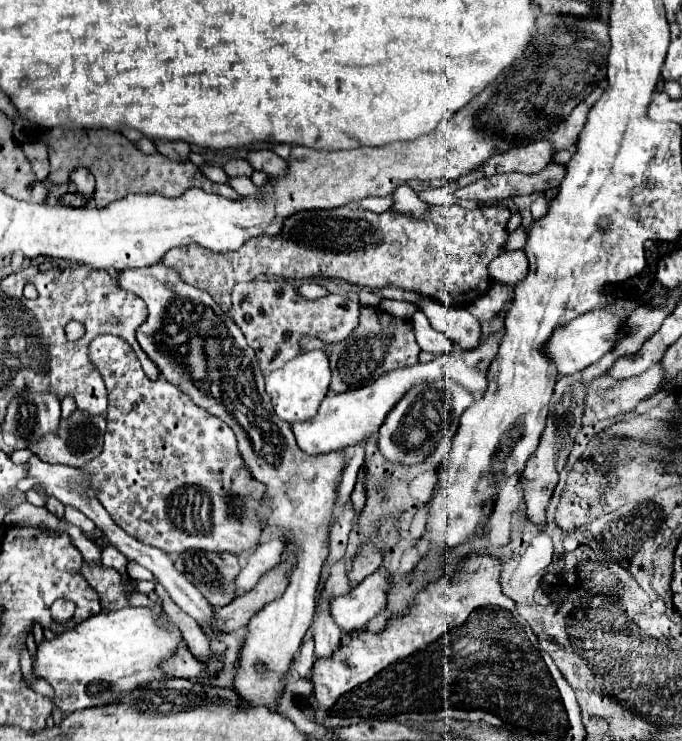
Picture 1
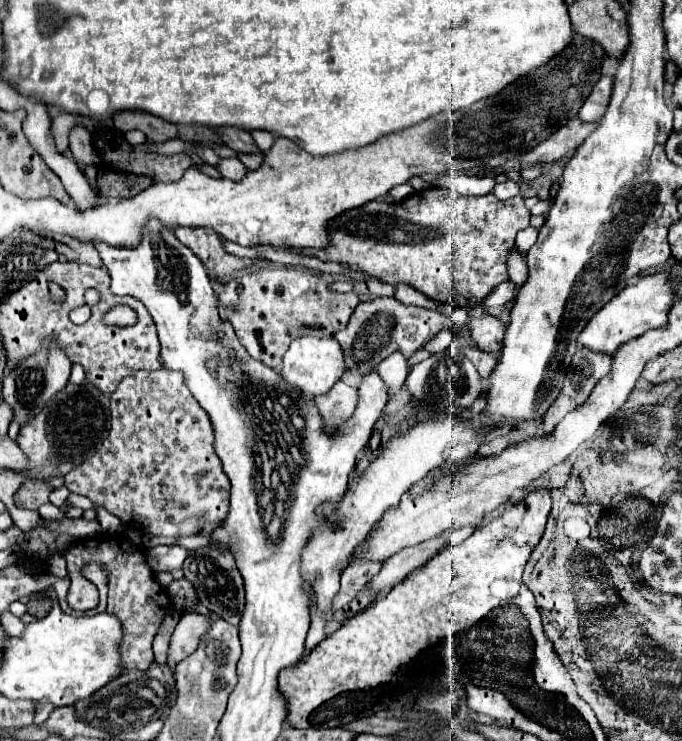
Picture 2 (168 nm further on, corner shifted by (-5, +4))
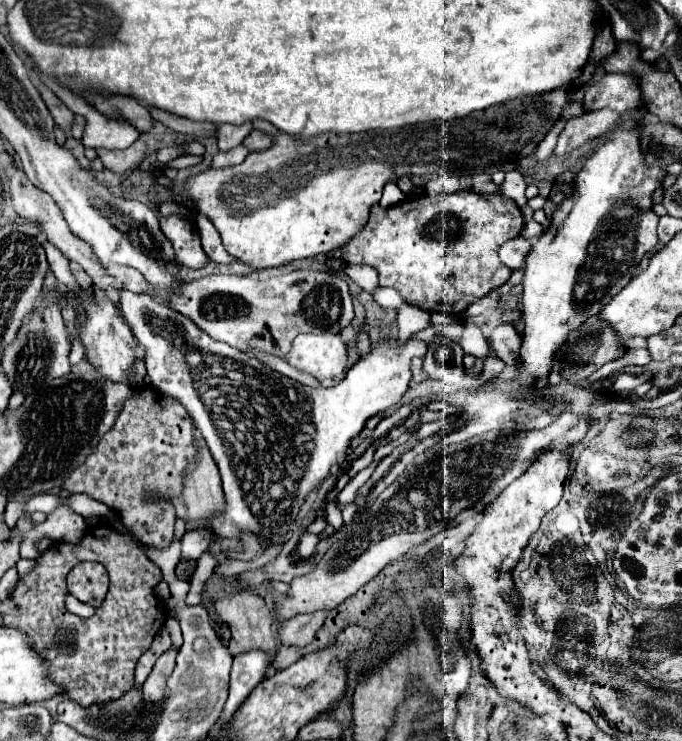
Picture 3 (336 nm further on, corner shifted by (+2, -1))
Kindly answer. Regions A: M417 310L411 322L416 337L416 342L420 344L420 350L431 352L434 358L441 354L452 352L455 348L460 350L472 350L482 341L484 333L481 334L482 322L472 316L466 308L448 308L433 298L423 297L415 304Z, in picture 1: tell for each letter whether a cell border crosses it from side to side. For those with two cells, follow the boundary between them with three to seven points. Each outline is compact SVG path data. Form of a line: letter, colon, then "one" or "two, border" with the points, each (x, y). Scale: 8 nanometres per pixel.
A: two, border (417, 309), (432, 326), (442, 331), (453, 342), (455, 347)

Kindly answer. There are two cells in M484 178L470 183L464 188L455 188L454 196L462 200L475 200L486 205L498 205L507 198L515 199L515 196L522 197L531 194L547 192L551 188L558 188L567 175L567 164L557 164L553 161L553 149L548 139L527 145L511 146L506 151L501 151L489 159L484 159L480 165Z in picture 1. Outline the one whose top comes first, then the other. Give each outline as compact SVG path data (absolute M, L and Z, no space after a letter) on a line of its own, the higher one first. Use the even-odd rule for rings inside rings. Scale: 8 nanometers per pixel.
M545 139L523 146L511 146L506 151L490 156L489 159L484 159L480 170L485 178L512 173L532 175L541 172L552 159L551 143Z
M553 159L537 174L523 175L521 173L498 174L491 178L481 178L464 188L455 188L454 196L462 200L475 200L486 205L498 205L507 198L515 199L531 194L547 192L558 188L567 175L567 164L557 164Z

